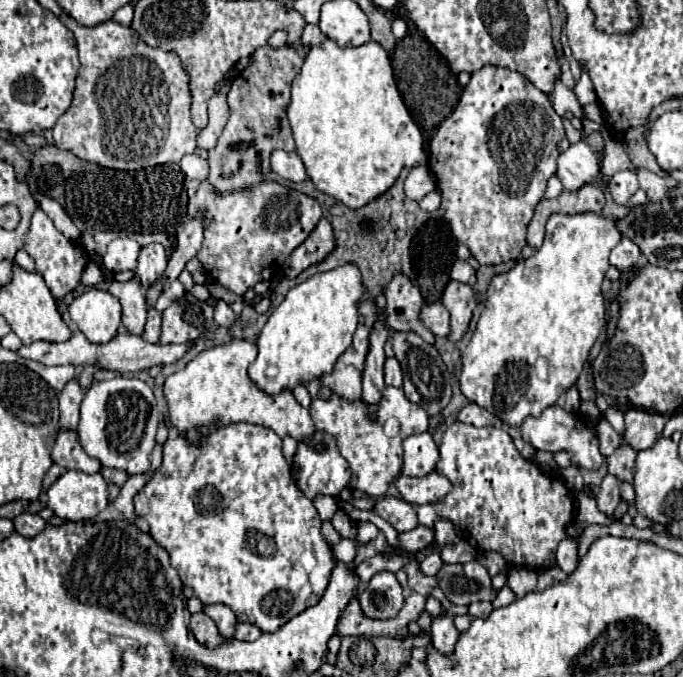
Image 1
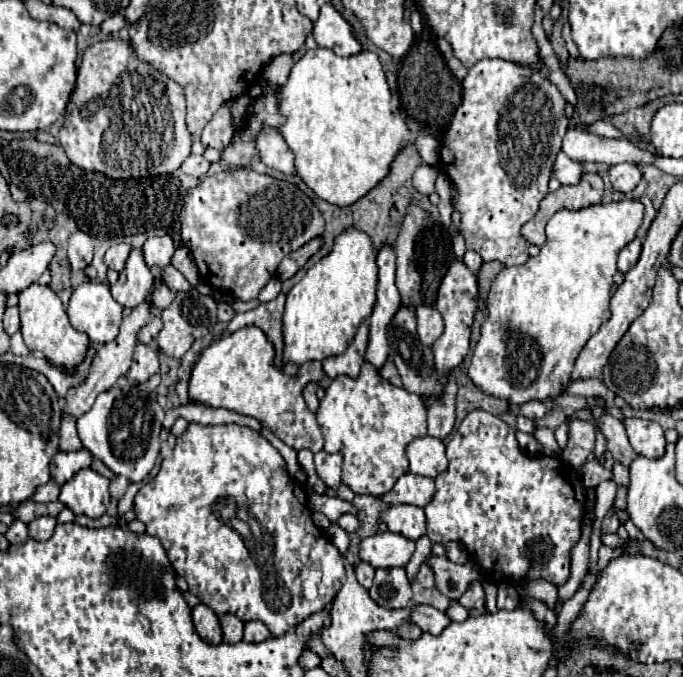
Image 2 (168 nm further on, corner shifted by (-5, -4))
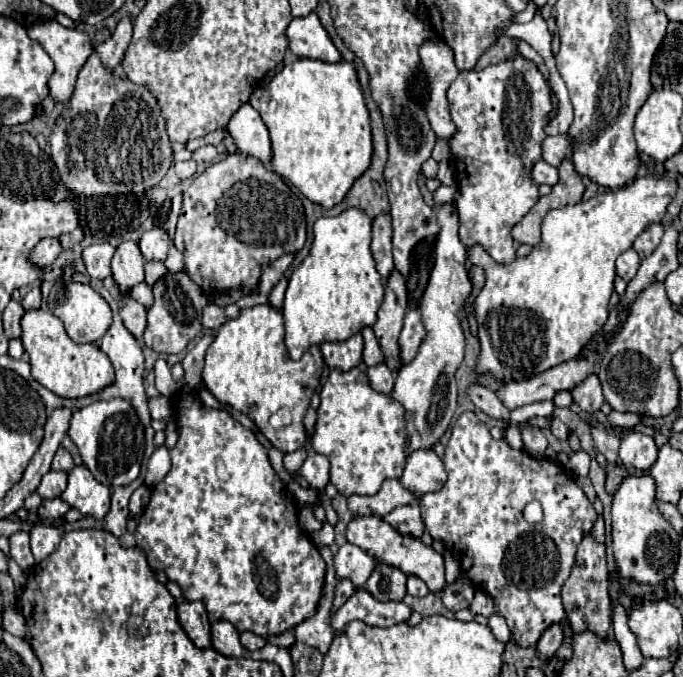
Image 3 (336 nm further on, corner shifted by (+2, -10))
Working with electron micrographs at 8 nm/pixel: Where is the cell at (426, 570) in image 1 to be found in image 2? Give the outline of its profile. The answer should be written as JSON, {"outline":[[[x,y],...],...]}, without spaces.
{"outline":[[[422,563],[420,565],[420,571],[418,571],[416,579],[418,579],[418,583],[422,587],[434,587],[434,573],[432,573],[432,569],[430,569],[428,563]]]}

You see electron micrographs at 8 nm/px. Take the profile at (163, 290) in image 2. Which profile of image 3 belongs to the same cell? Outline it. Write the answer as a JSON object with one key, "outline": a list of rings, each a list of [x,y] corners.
{"outline":[[[137,283],[137,285],[135,285],[131,291],[129,291],[129,295],[131,295],[135,301],[143,303],[145,307],[149,307],[149,305],[151,305],[151,299],[153,299],[151,287],[149,287],[147,283]]]}

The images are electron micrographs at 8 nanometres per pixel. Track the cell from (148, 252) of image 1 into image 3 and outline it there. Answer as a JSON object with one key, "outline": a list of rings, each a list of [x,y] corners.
{"outline":[[[153,227],[141,235],[139,245],[141,245],[141,253],[147,261],[165,261],[167,249],[169,249],[169,235],[161,227]]]}

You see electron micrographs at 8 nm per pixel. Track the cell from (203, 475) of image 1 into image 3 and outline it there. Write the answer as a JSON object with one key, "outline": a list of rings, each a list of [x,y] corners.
{"outline":[[[179,391],[177,395],[173,395],[171,403],[173,403],[173,409],[175,409],[177,425],[179,425],[177,445],[169,451],[173,467],[165,475],[165,479],[151,489],[151,499],[149,499],[143,515],[139,517],[139,527],[135,531],[137,545],[139,545],[141,551],[145,551],[147,561],[149,561],[149,565],[155,571],[163,571],[171,581],[175,581],[181,587],[183,597],[187,601],[203,601],[211,623],[225,619],[225,621],[233,623],[239,633],[251,631],[251,633],[261,635],[261,637],[281,635],[287,629],[295,627],[295,623],[301,623],[303,619],[307,619],[307,615],[315,613],[315,603],[319,601],[319,587],[323,587],[323,577],[325,577],[325,561],[323,561],[319,549],[311,541],[309,533],[303,531],[299,527],[299,523],[297,523],[297,503],[295,503],[295,497],[285,489],[283,481],[273,471],[273,467],[269,463],[267,449],[259,443],[259,439],[255,437],[255,433],[251,429],[243,427],[227,411],[207,407],[195,393],[189,393],[189,391]]]}

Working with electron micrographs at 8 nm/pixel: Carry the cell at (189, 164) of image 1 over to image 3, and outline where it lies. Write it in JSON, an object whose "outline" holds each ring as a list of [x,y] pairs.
{"outline":[[[193,159],[183,161],[183,163],[175,163],[175,173],[177,173],[177,177],[179,177],[181,181],[183,181],[183,179],[193,177],[193,175],[195,175],[195,171],[197,171],[197,163],[195,163]]]}

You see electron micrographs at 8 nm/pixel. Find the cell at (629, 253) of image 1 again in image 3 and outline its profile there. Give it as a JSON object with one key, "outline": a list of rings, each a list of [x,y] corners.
{"outline":[[[627,249],[627,251],[621,253],[619,259],[617,259],[617,275],[619,275],[621,279],[625,279],[625,281],[631,281],[631,279],[635,277],[637,269],[639,269],[639,263],[641,263],[641,259],[639,259],[639,255],[635,253],[635,249]]]}

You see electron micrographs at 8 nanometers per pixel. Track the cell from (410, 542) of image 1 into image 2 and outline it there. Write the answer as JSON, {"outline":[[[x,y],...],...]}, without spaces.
{"outline":[[[376,533],[360,543],[360,559],[372,567],[406,567],[412,559],[416,543],[400,533]]]}

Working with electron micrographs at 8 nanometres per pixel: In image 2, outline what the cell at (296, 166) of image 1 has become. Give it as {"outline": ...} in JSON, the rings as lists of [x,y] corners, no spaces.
{"outline":[[[264,129],[258,135],[256,145],[260,151],[260,159],[268,167],[272,167],[284,175],[296,175],[294,153],[290,151],[290,147],[286,145],[286,141],[280,133],[274,133],[274,129]]]}

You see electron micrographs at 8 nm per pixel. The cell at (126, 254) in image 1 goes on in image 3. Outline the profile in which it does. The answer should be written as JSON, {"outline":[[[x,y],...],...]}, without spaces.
{"outline":[[[97,243],[83,249],[81,257],[87,269],[87,275],[91,279],[107,279],[111,275],[111,255],[115,253],[115,247],[109,243]]]}

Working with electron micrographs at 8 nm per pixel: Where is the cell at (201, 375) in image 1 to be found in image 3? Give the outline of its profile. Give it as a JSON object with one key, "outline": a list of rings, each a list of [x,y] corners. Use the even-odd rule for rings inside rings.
{"outline":[[[263,303],[241,309],[235,319],[227,319],[219,327],[213,343],[207,349],[201,377],[217,401],[245,413],[273,447],[277,447],[281,453],[291,453],[305,447],[303,417],[309,409],[311,395],[319,387],[323,367],[325,361],[317,345],[307,349],[299,361],[289,357],[283,341],[283,313],[269,303]],[[281,407],[291,409],[293,421],[285,429],[273,429],[269,425],[269,417]]]}

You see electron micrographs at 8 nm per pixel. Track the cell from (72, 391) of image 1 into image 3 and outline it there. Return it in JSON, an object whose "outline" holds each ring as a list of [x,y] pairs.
{"outline":[[[59,447],[59,451],[57,451],[55,457],[53,457],[51,469],[53,469],[53,471],[71,471],[73,467],[75,467],[75,463],[73,463],[69,451],[65,451],[63,447]]]}

